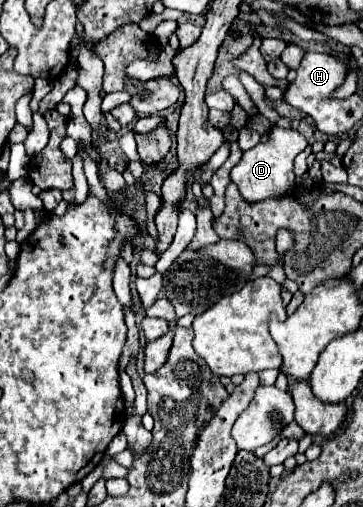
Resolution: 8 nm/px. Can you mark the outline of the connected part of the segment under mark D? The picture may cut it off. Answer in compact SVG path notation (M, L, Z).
M273 127L267 143L259 143L253 149L243 153L241 161L231 169L231 181L239 187L241 197L249 203L291 195L295 189L293 159L305 147L307 147L307 139L299 131L285 129L285 127Z

